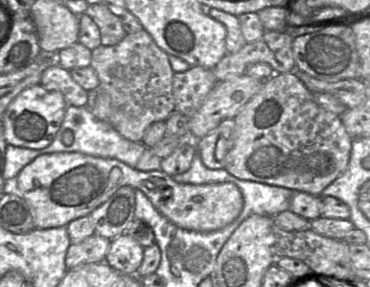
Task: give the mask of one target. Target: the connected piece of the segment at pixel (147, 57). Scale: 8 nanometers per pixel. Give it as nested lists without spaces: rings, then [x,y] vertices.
[[[144,29],[127,34],[116,45],[100,45],[92,50],[90,66],[99,78],[100,89],[110,96],[111,115],[109,123],[123,138],[132,142],[142,142],[145,132],[153,123],[166,121],[176,111],[173,95],[174,72],[169,62],[169,55],[156,45]]]

